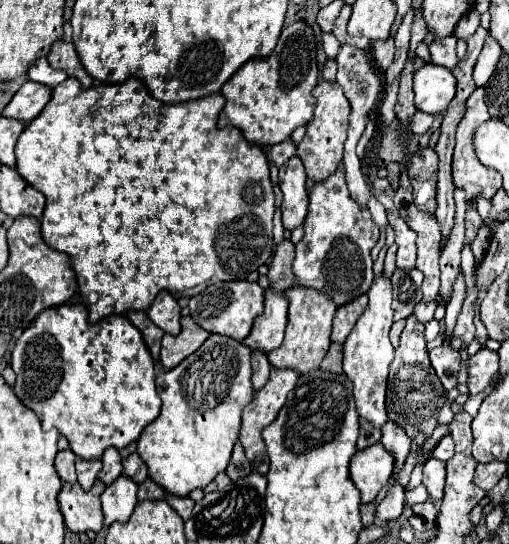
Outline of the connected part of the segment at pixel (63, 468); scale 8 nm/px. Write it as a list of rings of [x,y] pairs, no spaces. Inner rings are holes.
[[[71,449],[59,451],[57,459],[55,459],[55,469],[57,469],[61,481],[75,483],[77,481],[77,475],[75,475],[75,453]]]

